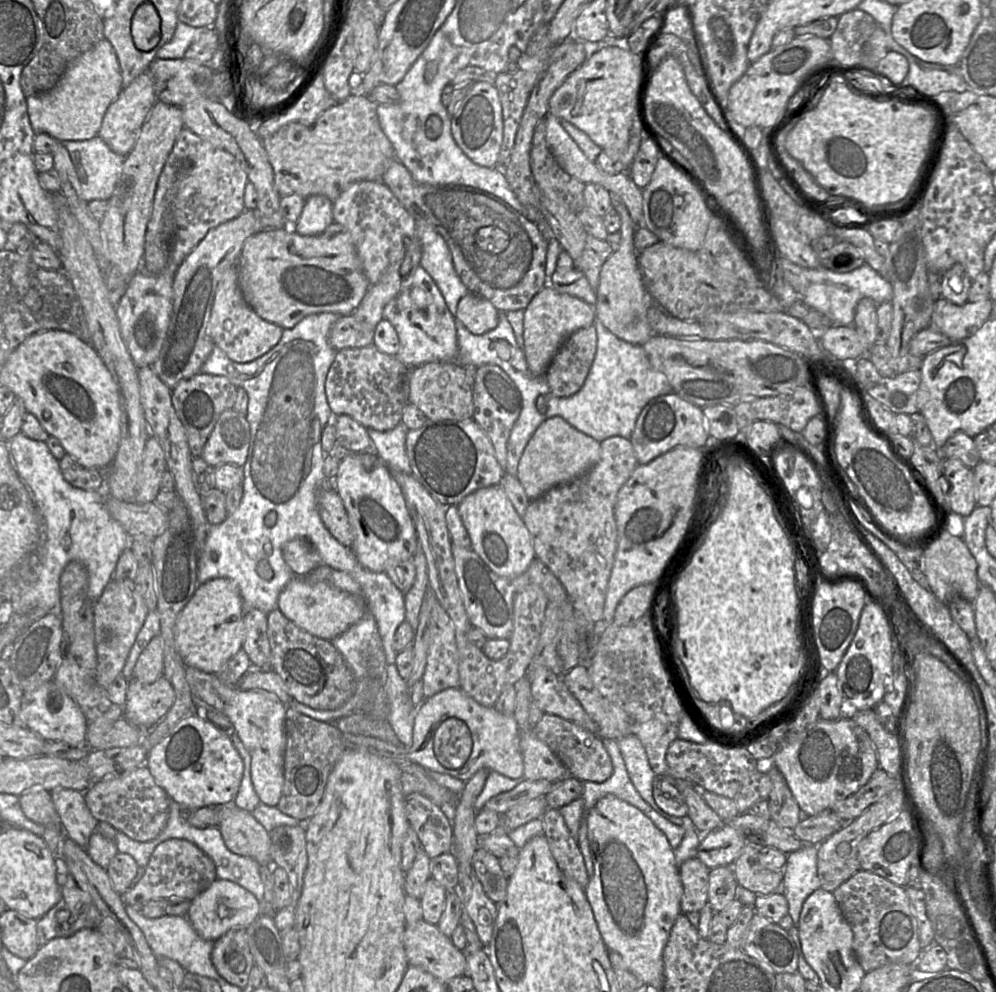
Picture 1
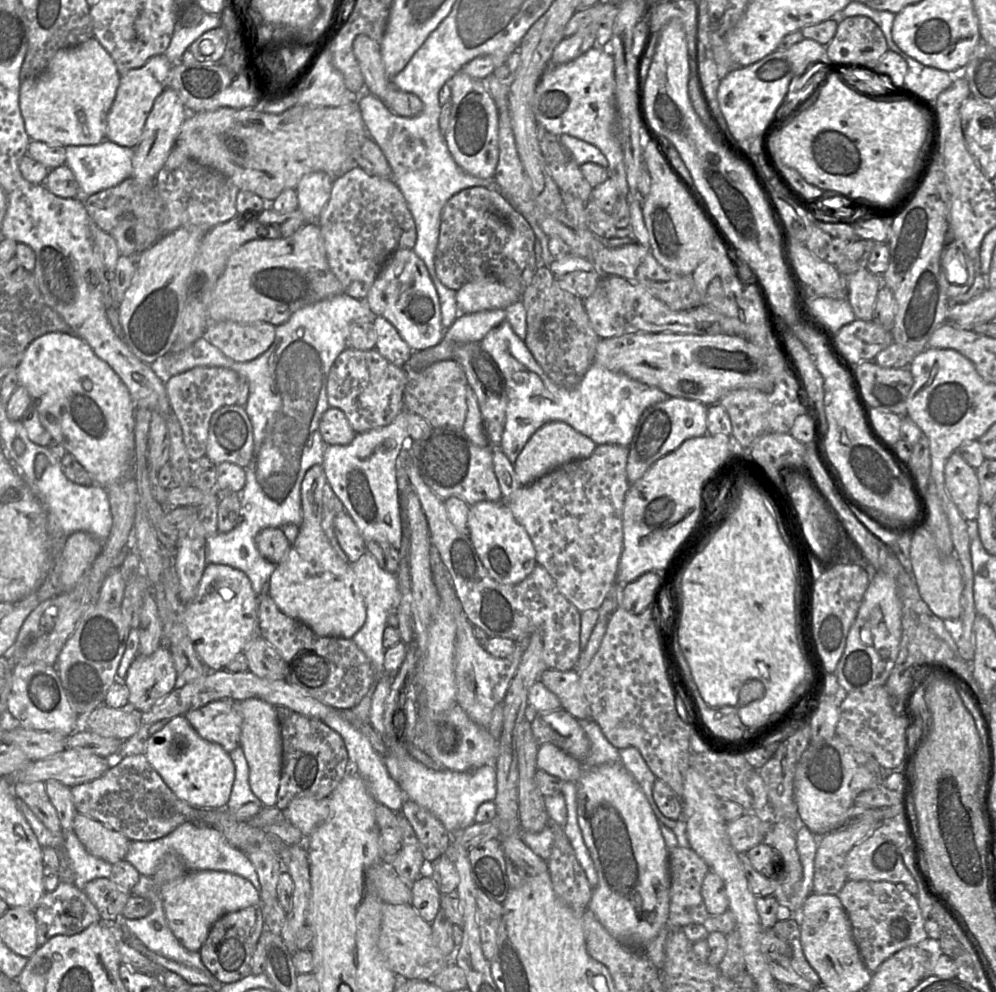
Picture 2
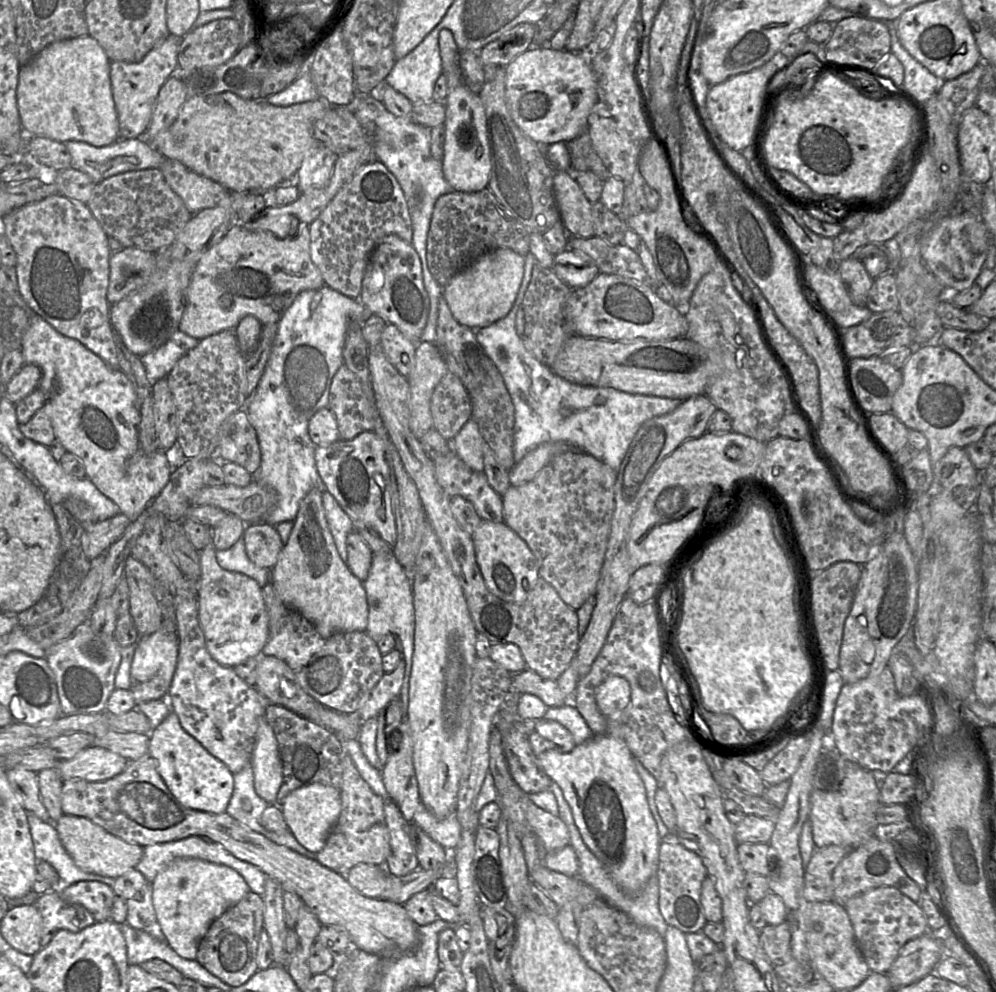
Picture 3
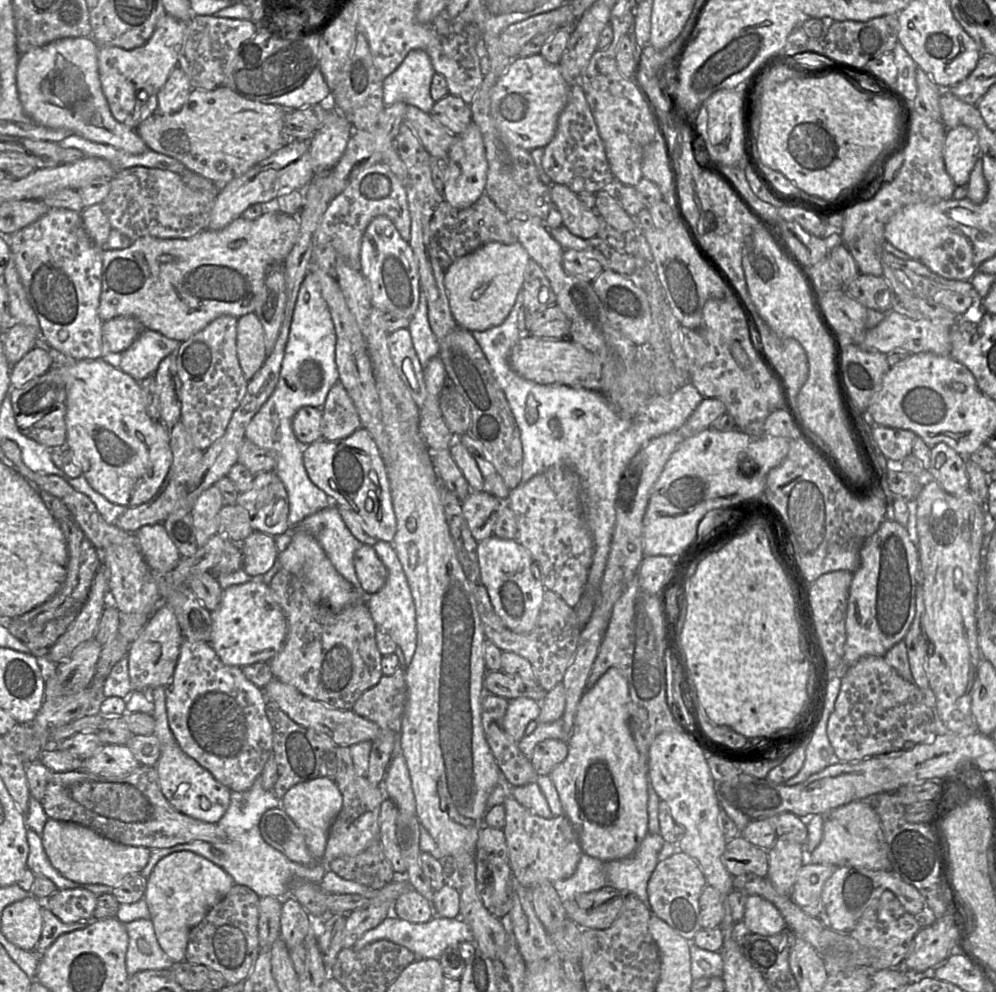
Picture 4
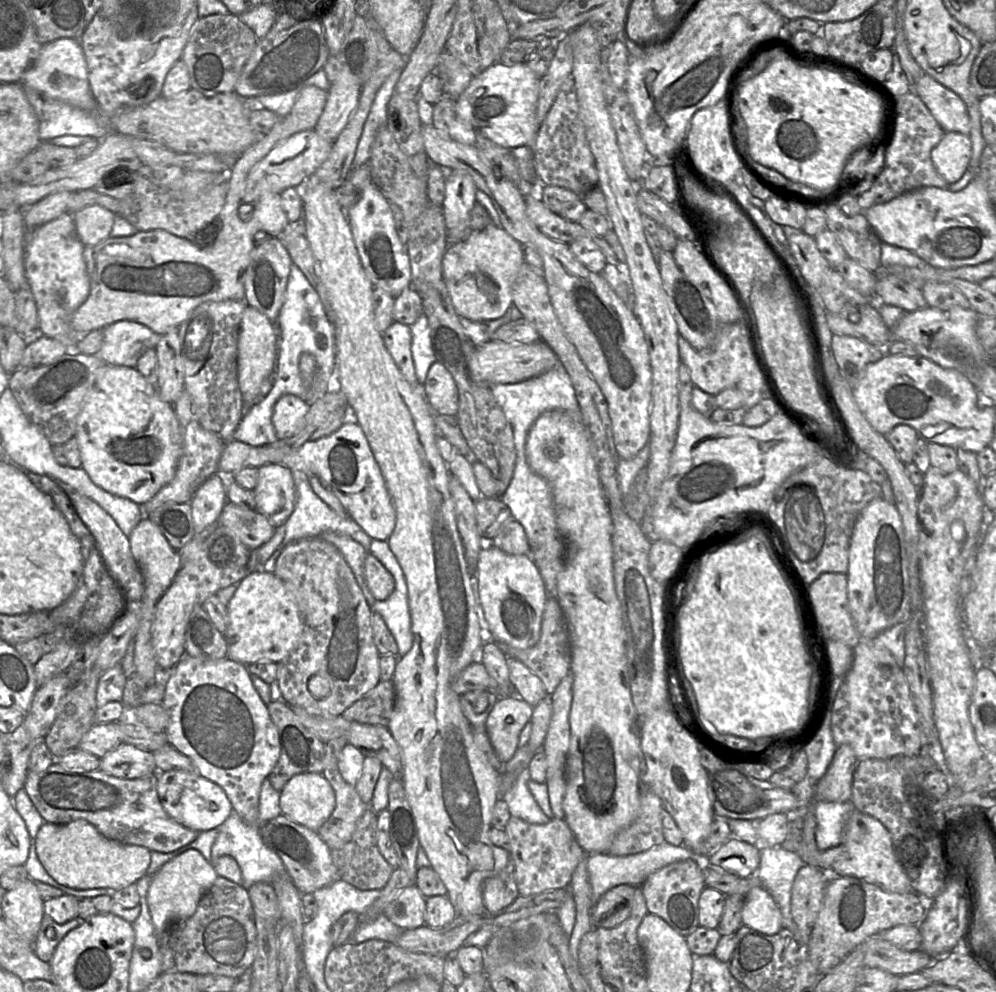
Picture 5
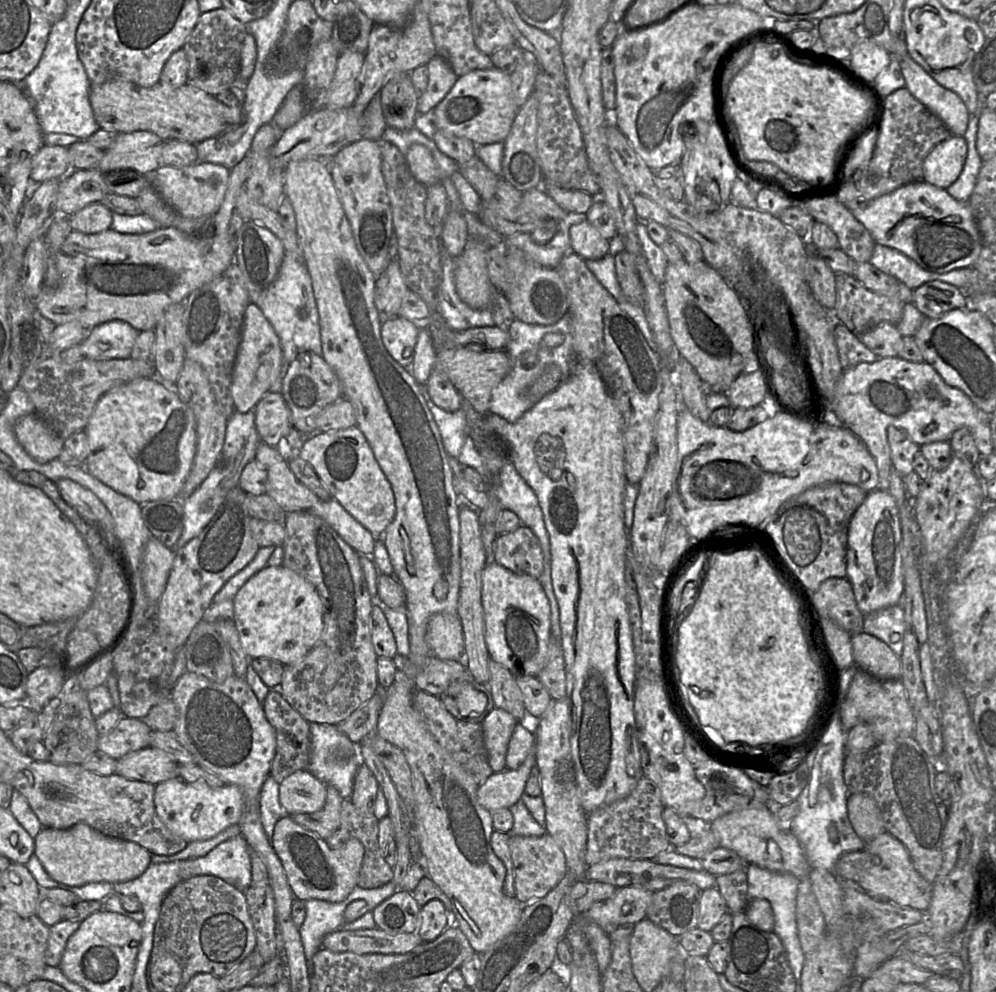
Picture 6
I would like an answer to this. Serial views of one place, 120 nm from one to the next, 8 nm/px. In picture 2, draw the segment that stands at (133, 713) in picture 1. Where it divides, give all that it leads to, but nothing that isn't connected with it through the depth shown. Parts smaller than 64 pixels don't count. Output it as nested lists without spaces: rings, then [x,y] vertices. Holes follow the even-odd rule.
[[[166,644],[153,654],[138,654],[131,663],[124,682],[129,690],[129,705],[147,711],[177,687],[178,675]]]

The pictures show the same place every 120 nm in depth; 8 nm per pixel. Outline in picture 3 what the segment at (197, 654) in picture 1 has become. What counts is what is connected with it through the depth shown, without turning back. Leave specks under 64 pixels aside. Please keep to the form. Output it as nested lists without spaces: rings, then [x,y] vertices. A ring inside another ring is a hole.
[[[212,542],[200,552],[201,576],[197,582],[198,620],[206,648],[219,664],[234,667],[248,658],[258,657],[269,636],[269,618],[262,587],[249,576],[223,569],[216,560]]]

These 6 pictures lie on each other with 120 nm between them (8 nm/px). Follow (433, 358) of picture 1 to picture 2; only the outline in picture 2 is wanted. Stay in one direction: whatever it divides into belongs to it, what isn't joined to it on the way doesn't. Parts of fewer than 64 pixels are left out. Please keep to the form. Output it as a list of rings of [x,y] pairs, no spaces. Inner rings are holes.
[[[413,249],[395,251],[383,264],[366,299],[375,316],[388,320],[413,352],[438,345],[443,339],[439,297],[424,262]]]

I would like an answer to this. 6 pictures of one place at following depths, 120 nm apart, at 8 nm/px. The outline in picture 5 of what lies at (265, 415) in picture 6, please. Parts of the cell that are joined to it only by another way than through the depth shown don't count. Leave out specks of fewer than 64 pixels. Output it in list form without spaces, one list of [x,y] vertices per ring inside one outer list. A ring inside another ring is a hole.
[[[291,394],[278,399],[272,414],[278,440],[290,438],[302,430],[309,407],[310,404],[304,399]]]

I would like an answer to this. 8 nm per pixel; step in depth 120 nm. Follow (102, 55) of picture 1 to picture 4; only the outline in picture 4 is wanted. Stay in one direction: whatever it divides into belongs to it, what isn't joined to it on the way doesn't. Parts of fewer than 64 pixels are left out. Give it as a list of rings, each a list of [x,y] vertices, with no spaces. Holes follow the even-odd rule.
[[[68,37],[21,54],[17,65],[16,84],[24,111],[35,122],[46,127],[68,129],[87,140],[130,154],[142,154],[148,149],[143,139],[134,129],[118,122],[111,113],[99,79],[97,53],[98,44],[92,37]]]

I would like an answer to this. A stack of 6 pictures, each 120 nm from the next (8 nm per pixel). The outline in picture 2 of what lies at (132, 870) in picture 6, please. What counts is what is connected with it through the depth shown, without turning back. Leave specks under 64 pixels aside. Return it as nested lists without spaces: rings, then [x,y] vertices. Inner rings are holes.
[[[77,813],[72,830],[91,855],[110,864],[125,859],[131,840],[98,820]]]

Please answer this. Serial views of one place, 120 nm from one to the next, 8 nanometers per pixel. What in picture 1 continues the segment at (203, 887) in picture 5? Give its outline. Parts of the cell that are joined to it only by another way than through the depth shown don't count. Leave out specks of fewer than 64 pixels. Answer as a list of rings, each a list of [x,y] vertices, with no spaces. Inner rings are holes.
[[[217,878],[191,900],[186,917],[201,938],[215,941],[232,928],[247,928],[259,915],[260,902],[251,892],[232,881]]]

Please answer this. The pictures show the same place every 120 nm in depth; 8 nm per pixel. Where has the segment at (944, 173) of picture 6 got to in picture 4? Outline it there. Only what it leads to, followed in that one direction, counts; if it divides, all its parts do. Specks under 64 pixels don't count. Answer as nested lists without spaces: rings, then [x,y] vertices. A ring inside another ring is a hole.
[[[967,126],[948,129],[943,149],[945,168],[956,186],[967,185],[978,158],[979,141]]]

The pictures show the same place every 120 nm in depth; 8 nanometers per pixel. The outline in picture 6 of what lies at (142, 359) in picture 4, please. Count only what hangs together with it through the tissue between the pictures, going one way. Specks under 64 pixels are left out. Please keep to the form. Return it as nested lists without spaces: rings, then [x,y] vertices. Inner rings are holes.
[[[112,320],[88,331],[80,349],[84,358],[93,360],[127,359],[139,331],[129,323]]]

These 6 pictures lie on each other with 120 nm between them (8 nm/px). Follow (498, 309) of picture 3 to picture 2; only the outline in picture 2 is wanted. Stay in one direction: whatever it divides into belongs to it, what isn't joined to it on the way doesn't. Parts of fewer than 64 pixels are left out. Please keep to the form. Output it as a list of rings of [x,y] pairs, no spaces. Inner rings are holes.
[[[495,281],[469,282],[456,291],[456,302],[460,314],[473,314],[494,309],[505,310],[520,297],[520,292]]]

